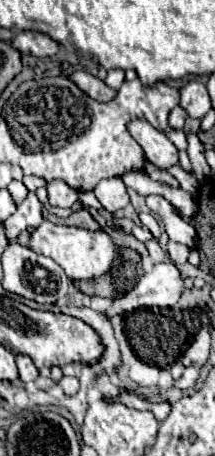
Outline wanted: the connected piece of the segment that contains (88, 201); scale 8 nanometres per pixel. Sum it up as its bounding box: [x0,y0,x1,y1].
[80,191,121,230]

